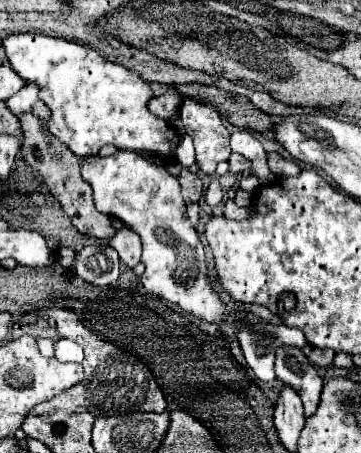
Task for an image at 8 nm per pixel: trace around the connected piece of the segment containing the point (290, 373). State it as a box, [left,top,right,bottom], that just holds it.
[276,345,322,417]

